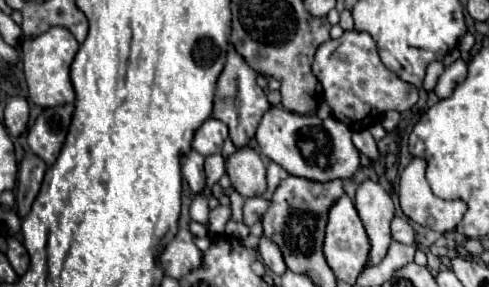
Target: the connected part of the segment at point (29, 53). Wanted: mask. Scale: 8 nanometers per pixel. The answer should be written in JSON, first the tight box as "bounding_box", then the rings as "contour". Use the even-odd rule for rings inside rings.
{"bounding_box":[23,26,79,108],"contour":[[[53,26],[45,34],[25,40],[23,42],[23,72],[29,88],[29,96],[37,106],[51,108],[51,106],[61,106],[61,104],[73,104],[75,102],[75,92],[73,84],[69,80],[69,66],[79,50],[77,40],[73,34],[61,26]]]}

